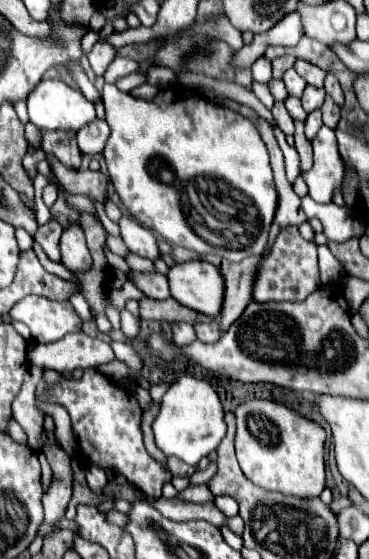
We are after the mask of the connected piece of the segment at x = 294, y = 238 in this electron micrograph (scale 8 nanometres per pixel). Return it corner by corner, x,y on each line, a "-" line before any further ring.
285,227
277,235
269,257
261,263
257,271
257,281
253,287
253,299
259,303
265,301
303,301
309,293
317,291
319,269
317,269
317,245
301,237
297,227

